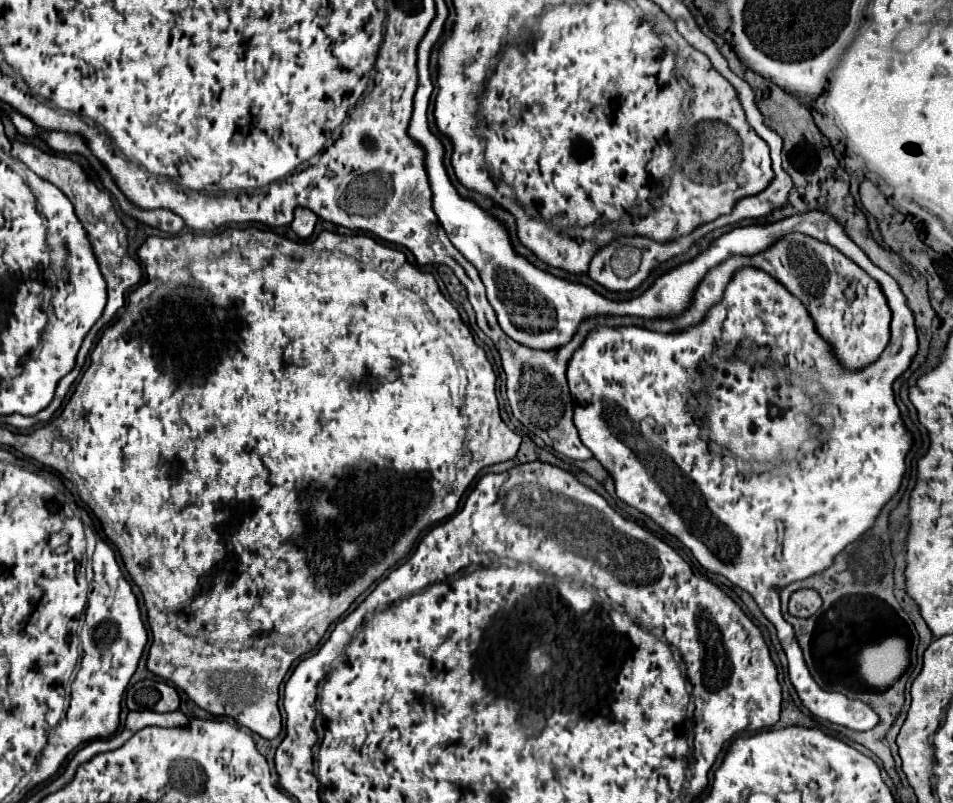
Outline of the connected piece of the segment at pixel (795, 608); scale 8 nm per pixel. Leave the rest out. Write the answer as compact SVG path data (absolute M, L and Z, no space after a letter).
M804 588L796 590L790 596L790 614L796 618L810 618L814 612L818 612L822 606L822 598L816 590Z

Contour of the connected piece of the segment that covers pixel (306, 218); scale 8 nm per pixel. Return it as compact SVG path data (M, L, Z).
M296 208L294 210L294 220L292 220L292 230L298 234L301 240L308 240L314 232L318 216L308 210L308 208Z

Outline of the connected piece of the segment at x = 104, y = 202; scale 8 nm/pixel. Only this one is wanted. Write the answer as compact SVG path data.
M16 140L12 142L12 156L16 160L24 162L30 170L34 170L44 180L50 180L54 186L58 186L72 200L74 210L88 232L88 238L94 246L94 254L100 262L100 270L102 270L106 284L108 284L108 304L106 304L104 312L118 312L124 306L126 290L130 290L132 286L136 286L140 282L142 268L128 254L128 228L122 224L120 216L116 214L110 196L104 194L102 190L98 190L94 182L88 182L86 170L70 158L56 158L54 154L48 154L34 144L24 144L24 142L16 142Z

